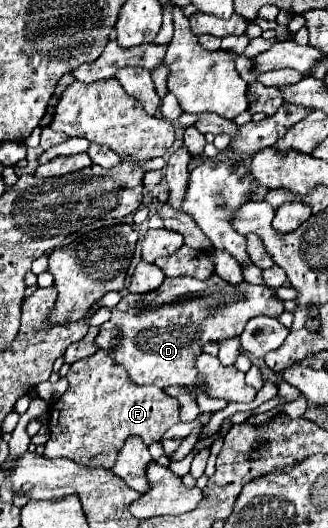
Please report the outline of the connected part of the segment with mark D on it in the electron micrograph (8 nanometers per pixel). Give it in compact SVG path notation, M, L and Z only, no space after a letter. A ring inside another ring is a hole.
M211 274L207 280L197 280L197 278L165 278L165 282L147 294L127 294L121 298L121 302L113 308L111 320L107 320L97 336L97 346L109 356L121 364L127 372L129 378L139 384L139 386L181 386L185 388L193 398L197 398L199 392L205 390L205 382L201 382L195 360L201 354L201 346L205 342L221 342L227 338L235 338L241 334L245 328L245 322L255 316L273 316L277 318L283 314L283 300L275 296L275 292L267 286L253 286L249 282L243 282L239 286L225 284L217 274Z

